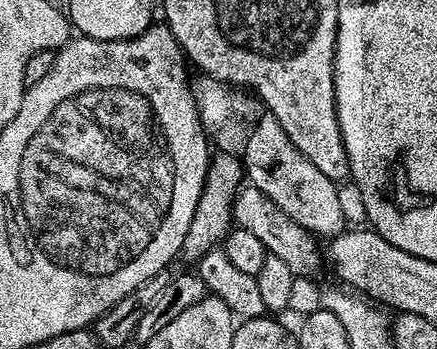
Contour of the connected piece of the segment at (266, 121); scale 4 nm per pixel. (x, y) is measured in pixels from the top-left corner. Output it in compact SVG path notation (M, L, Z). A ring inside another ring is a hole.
M263 115L252 127L243 145L241 160L246 180L273 199L273 203L277 203L289 219L301 223L301 227L315 234L316 238L330 239L348 228L349 222L341 211L336 182L321 175L321 171L317 171L317 167L313 167L313 163L309 163L297 147L293 147L289 135L285 135L275 117Z

